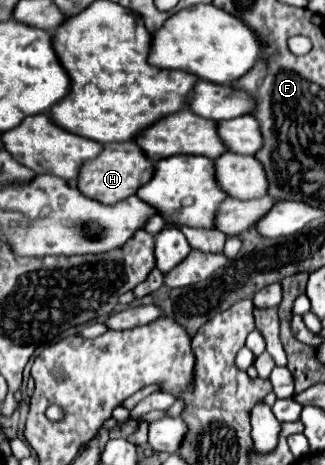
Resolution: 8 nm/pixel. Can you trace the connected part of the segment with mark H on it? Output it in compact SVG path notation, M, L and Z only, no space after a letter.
M112 142L112 144L104 144L104 152L98 158L88 160L80 168L78 190L84 196L98 200L102 204L116 204L136 194L138 188L144 186L152 176L154 176L154 162L142 152L142 148L136 146L136 142L122 142L122 144Z

